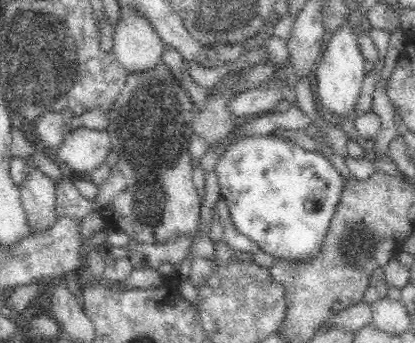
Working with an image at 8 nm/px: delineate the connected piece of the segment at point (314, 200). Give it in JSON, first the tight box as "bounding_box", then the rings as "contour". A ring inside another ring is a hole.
{"bounding_box":[214,133,345,263],"contour":[[[262,133],[258,137],[238,137],[224,153],[218,155],[214,167],[220,187],[222,208],[226,210],[236,230],[254,241],[262,252],[276,259],[304,263],[320,253],[326,233],[340,201],[345,179],[320,152],[308,151],[283,137]]]}

